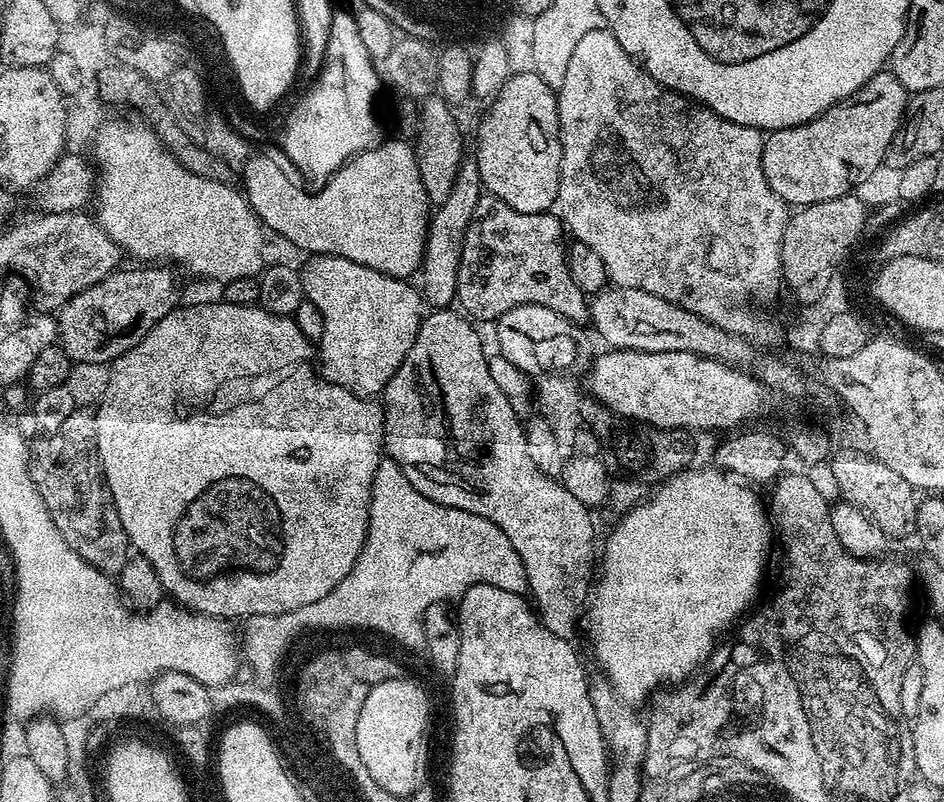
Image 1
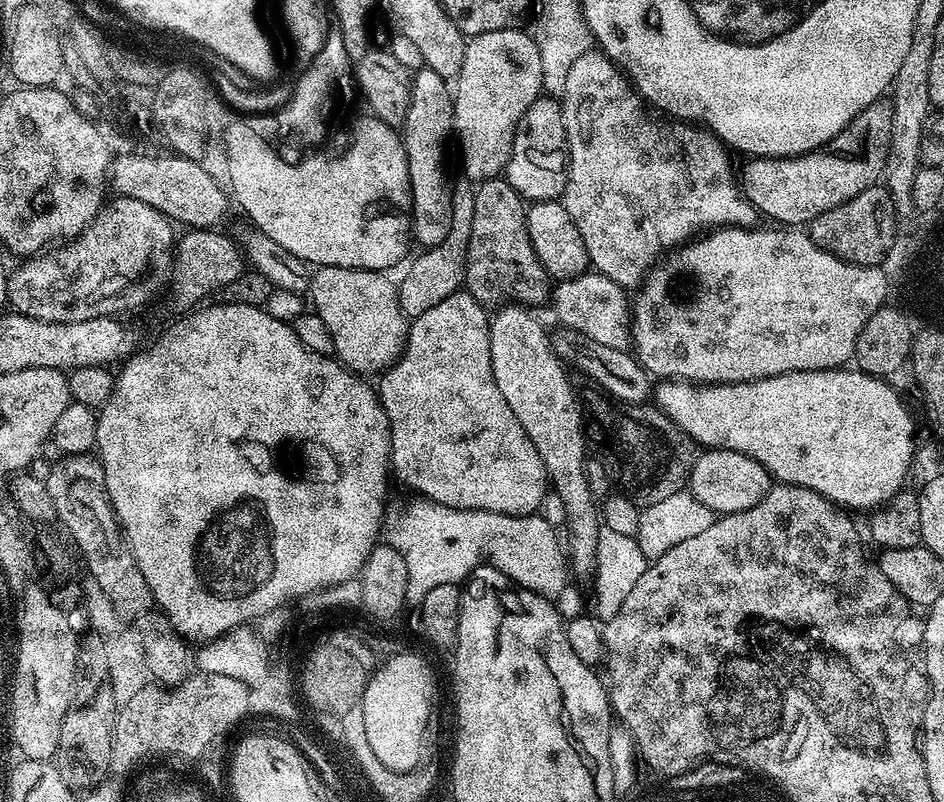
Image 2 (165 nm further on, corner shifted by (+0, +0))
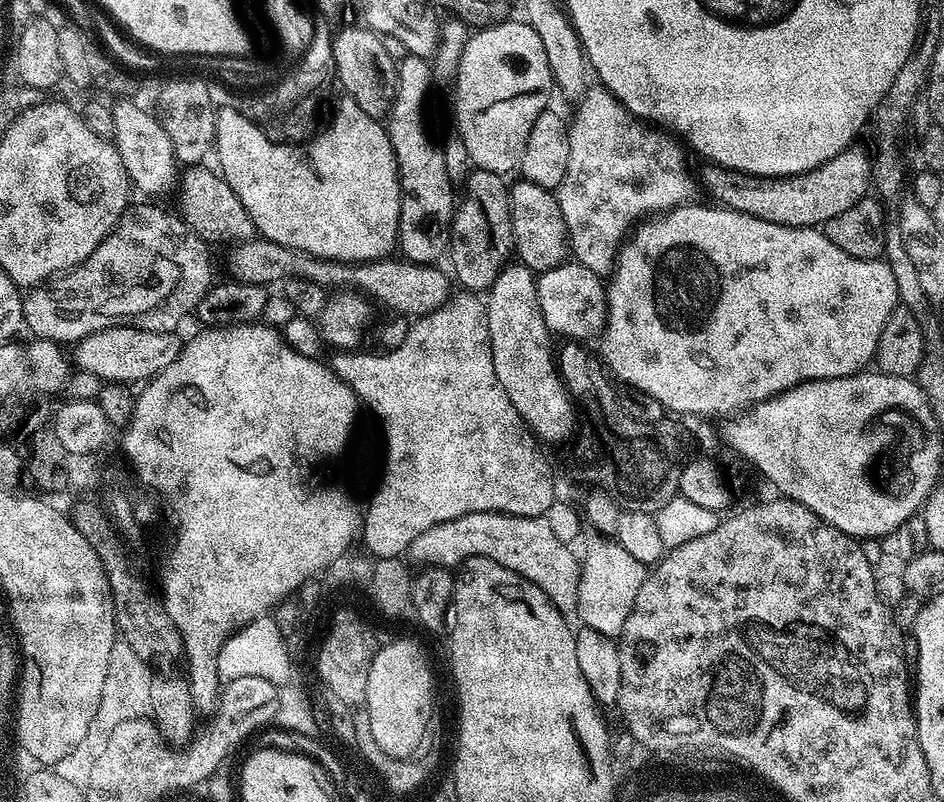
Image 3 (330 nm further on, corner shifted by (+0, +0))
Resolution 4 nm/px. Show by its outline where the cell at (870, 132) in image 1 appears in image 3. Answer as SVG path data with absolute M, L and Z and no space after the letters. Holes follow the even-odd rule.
M853 146L847 148L844 152L839 152L834 158L830 158L830 162L826 162L822 166L818 166L814 170L809 172L803 172L797 176L781 176L779 178L774 176L749 176L747 172L739 172L733 168L724 168L721 164L713 164L711 162L705 163L704 169L700 172L700 184L708 191L707 199L715 202L719 207L729 208L735 212L741 212L742 214L750 214L754 218L762 218L762 222L778 222L778 226L794 226L795 228L814 228L822 226L826 222L830 222L830 218L835 218L837 214L843 214L845 210L850 210L850 206L854 206L859 200L865 199L869 195L870 185L873 183L872 178L872 160L864 152L859 152L859 147Z

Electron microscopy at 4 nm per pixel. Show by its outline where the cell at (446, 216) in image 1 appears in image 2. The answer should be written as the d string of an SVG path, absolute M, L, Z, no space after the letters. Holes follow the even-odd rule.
M519 27L503 28L502 30L494 30L493 32L483 32L481 36L471 37L465 43L464 57L462 58L462 70L456 75L454 81L454 95L452 98L452 122L454 125L455 139L460 139L460 160L464 163L462 176L471 182L483 182L485 180L495 180L507 169L508 159L510 158L510 150L514 142L514 134L516 127L520 124L520 119L526 114L526 110L530 110L530 106L535 100L540 99L542 95L542 58L538 58L538 46L536 41L532 39L527 31L520 32Z

